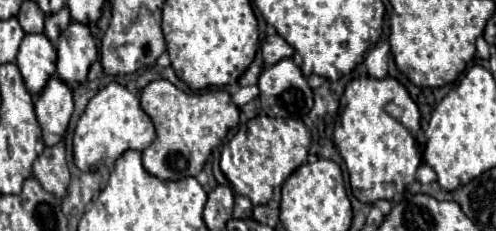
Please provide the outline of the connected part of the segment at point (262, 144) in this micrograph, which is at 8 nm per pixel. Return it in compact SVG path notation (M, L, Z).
M258 115L250 119L246 125L238 129L238 133L232 137L232 141L224 145L220 155L220 168L228 181L232 183L232 189L252 201L252 205L266 205L268 201L280 201L280 189L282 183L302 165L306 163L310 147L310 131L300 119L276 119L268 115Z

